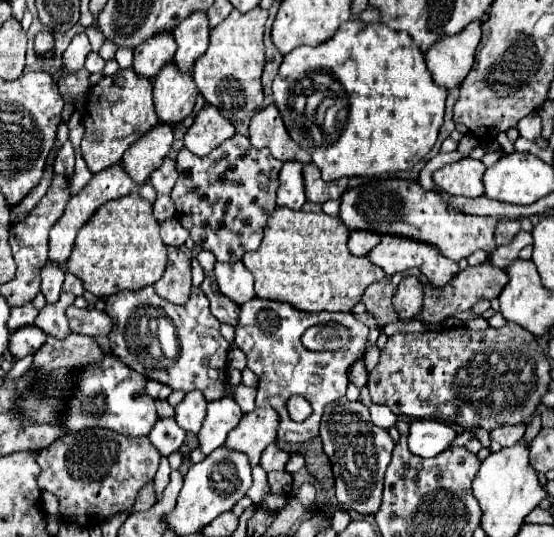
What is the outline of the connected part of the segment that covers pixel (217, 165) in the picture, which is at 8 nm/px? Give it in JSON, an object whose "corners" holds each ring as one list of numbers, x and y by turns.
{"corners":[[241,134,225,140,209,156,197,158,181,148,177,156,179,178,171,192,177,208,177,220,191,232,195,246,215,254,219,262,239,262,245,252,257,250,263,240,267,218,275,212,277,174,281,162,273,160,269,150,255,150]]}

